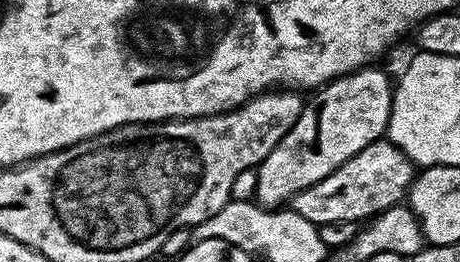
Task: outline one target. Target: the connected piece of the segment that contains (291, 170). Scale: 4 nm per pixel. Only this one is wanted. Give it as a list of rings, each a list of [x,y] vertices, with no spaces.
[[[380,66],[359,68],[330,81],[315,93],[313,100],[305,103],[298,122],[270,150],[270,154],[258,165],[258,184],[254,200],[267,209],[279,209],[287,205],[302,190],[322,182],[342,162],[354,158],[358,150],[366,150],[370,142],[381,139],[387,133],[388,119],[392,113],[393,77],[388,77]]]

